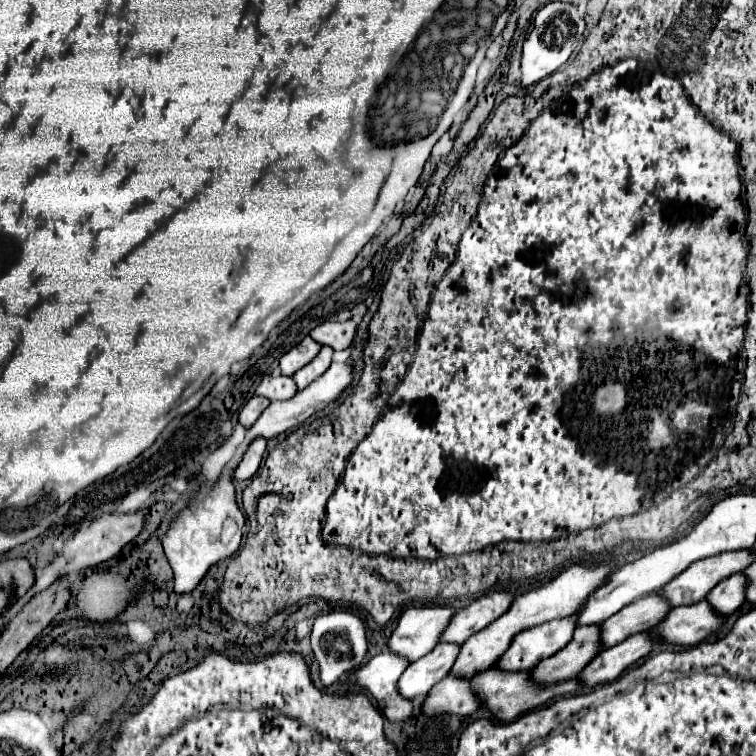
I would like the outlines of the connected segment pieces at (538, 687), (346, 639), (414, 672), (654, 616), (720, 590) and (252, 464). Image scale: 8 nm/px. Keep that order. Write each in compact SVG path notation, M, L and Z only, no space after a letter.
M488 669L474 679L474 691L484 699L484 707L492 711L500 721L514 721L518 715L544 705L546 701L562 695L572 695L582 689L582 681L578 677L560 681L556 685L542 685L532 679L532 669L528 671L504 671L504 669Z
M334 611L334 613L322 613L316 617L314 621L314 629L312 629L312 651L314 657L320 665L320 679L324 687L330 687L332 683L338 681L340 675L360 667L366 649L368 649L368 641L366 641L366 625L364 621L348 611Z
M440 643L426 657L410 663L410 667L402 673L398 681L400 695L408 699L416 699L418 695L426 695L440 679L444 679L460 653L460 643Z
M658 593L646 595L640 601L630 603L602 623L604 647L614 647L616 643L636 633L656 627L656 623L660 623L668 611L672 611L672 605L668 603L668 599L664 599L664 595Z
M736 573L724 579L722 583L718 583L708 593L708 601L720 615L730 615L746 603L746 597L744 597L746 589L748 589L748 579L744 579L744 573Z
M256 439L256 441L248 447L248 451L244 453L240 465L236 467L234 477L236 477L238 481L252 479L254 473L258 471L258 467L260 467L260 461L262 461L264 451L266 451L266 441L264 441L264 439Z

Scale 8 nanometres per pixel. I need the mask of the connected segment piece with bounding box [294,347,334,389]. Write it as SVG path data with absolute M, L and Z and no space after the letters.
M322 347L322 351L316 355L316 359L312 363L308 363L306 367L302 367L300 371L294 373L294 381L296 381L298 389L308 387L312 381L316 381L320 375L324 375L324 371L328 371L332 353L334 353L332 347Z

